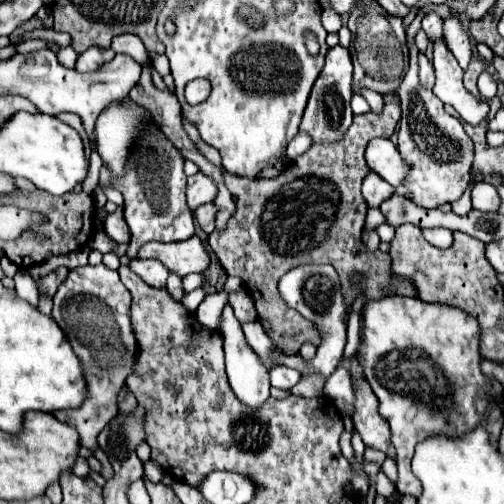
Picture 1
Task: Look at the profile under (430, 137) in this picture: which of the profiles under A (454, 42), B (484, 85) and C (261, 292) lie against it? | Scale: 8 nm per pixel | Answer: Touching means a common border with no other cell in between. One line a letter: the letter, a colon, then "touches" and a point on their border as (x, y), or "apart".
A: apart
B: apart
C: touches (400, 114)

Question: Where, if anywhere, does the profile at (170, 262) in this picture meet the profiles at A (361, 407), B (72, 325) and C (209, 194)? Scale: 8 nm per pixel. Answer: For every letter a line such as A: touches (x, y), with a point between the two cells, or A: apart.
A: apart
B: apart
C: apart

